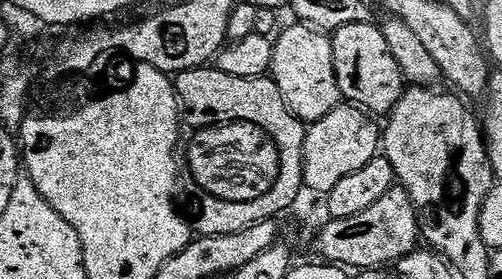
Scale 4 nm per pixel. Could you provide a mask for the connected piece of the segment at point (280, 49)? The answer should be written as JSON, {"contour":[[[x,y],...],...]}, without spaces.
{"contour":[[[294,24],[273,39],[269,77],[273,78],[284,104],[303,124],[319,122],[343,101],[334,67],[334,44],[323,31],[309,24]]]}

